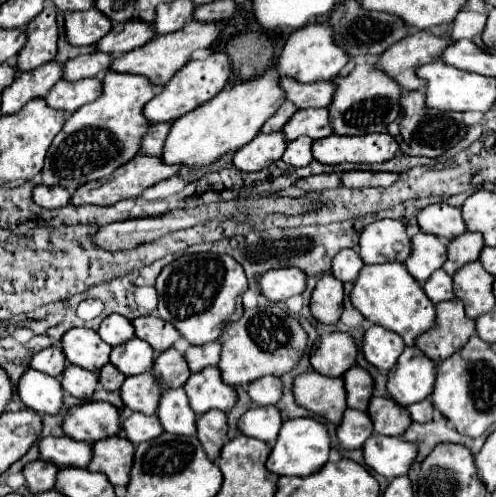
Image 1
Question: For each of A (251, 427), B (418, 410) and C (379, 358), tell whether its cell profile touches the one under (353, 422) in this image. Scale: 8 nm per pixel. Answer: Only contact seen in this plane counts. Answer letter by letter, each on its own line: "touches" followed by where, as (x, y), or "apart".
A: apart
B: apart
C: apart

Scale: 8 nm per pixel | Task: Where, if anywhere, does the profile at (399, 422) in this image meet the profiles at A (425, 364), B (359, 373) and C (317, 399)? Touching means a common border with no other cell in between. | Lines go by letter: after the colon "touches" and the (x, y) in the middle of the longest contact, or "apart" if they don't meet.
A: touches (396, 401)
B: touches (369, 402)
C: apart

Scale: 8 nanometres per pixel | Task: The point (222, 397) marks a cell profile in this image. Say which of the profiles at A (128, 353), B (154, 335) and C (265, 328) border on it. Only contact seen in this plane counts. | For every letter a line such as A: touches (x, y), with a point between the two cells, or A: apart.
A: apart
B: apart
C: touches (223, 379)

